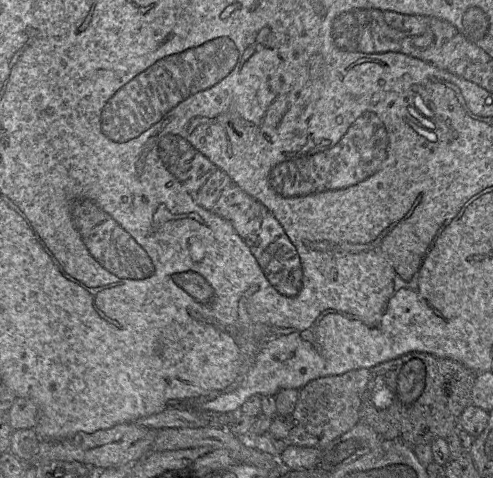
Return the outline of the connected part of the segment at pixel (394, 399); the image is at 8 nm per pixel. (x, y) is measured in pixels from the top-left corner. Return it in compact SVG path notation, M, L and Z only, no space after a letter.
M411 352L370 370L370 379L362 396L360 421L369 425L382 440L398 441L413 449L419 444L431 444L437 438L446 439L457 430L461 413L472 404L472 388L477 373L455 360L426 352Z

